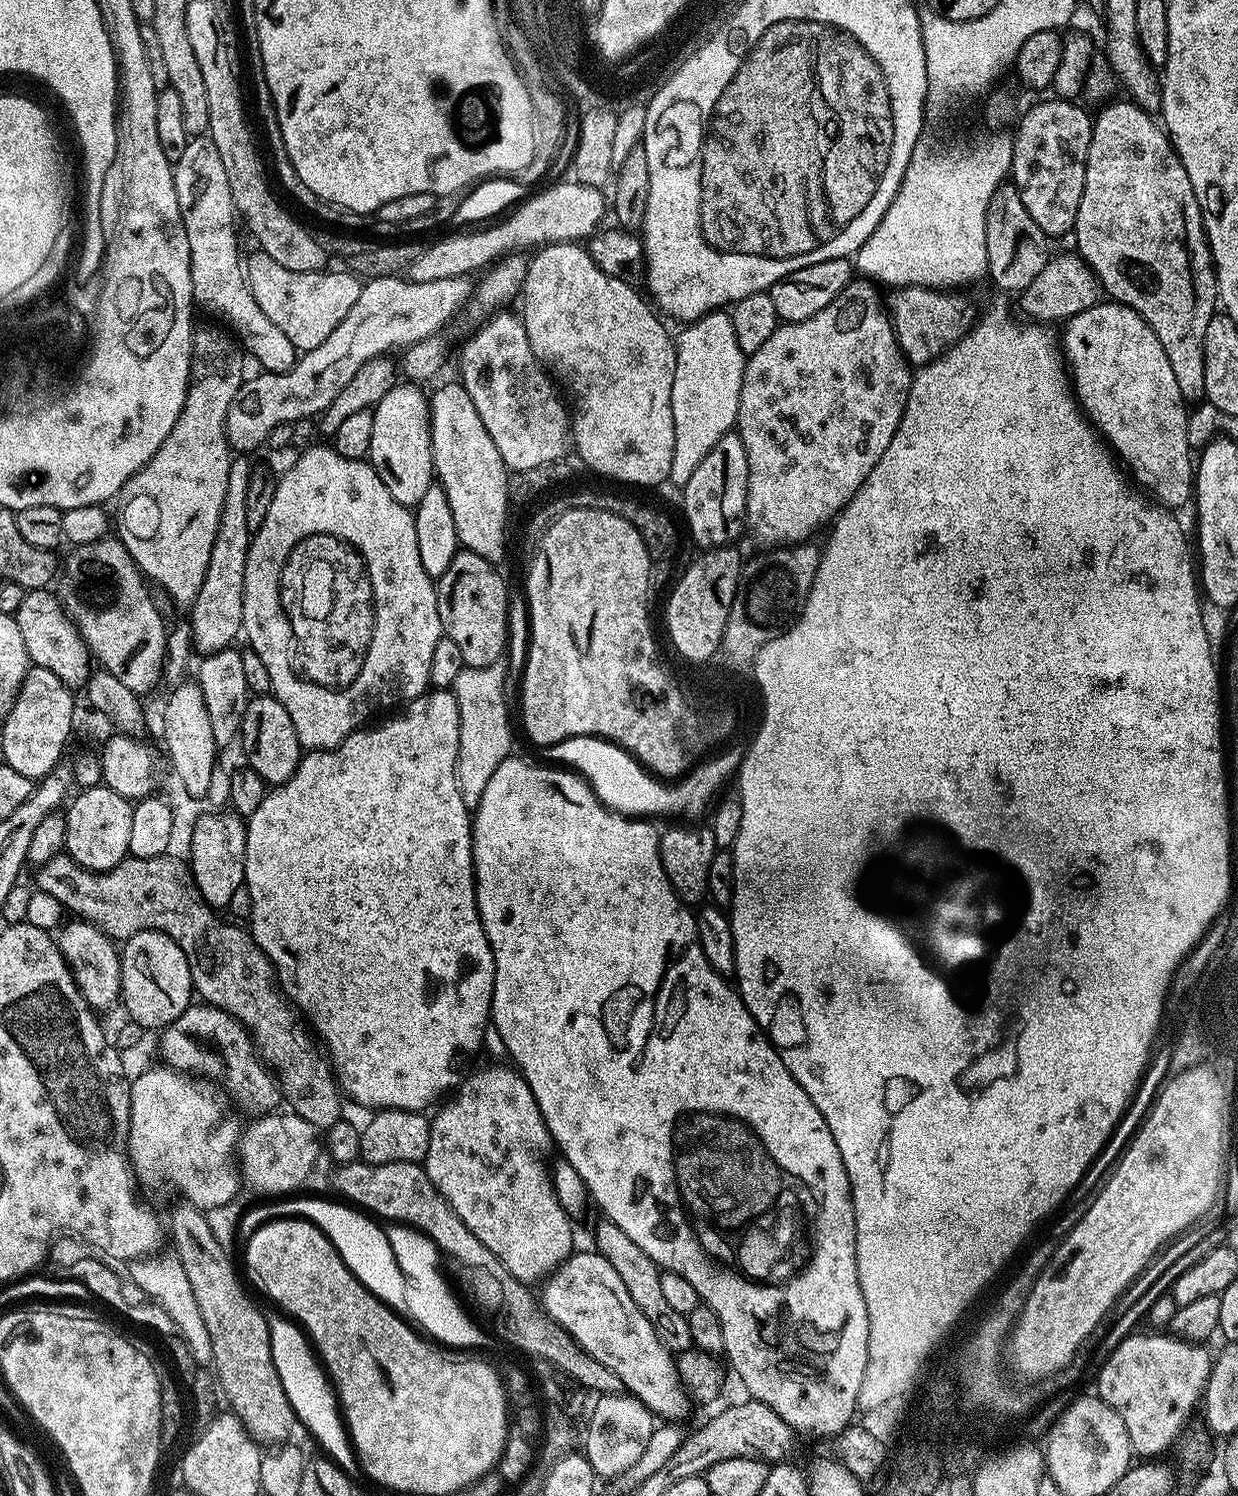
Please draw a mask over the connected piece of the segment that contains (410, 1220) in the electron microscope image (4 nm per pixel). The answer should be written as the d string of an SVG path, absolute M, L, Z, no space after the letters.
M359 1160L334 1168L330 1184L334 1191L342 1194L345 1201L395 1223L403 1223L420 1231L448 1259L458 1262L458 1266L473 1271L474 1267L496 1264L499 1259L474 1238L470 1230L451 1208L437 1194L419 1163L386 1163L369 1165Z

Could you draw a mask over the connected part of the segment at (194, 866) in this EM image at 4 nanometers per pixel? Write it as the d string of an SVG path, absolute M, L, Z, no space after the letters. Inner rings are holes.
M235 811L204 812L190 828L191 851L190 871L200 897L214 910L227 909L234 890L245 886L246 838L248 829L245 821Z

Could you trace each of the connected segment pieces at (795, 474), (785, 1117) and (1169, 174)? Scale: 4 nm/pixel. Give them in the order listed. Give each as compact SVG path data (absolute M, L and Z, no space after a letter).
M853 278L848 281L840 293L818 314L805 320L794 320L781 323L756 352L747 357L744 366L744 377L740 386L740 405L736 415L735 427L738 429L748 463L748 497L744 507L746 528L752 531L752 536L760 544L776 544L775 546L790 546L808 542L812 535L829 522L835 521L840 515L840 509L852 501L852 496L866 482L870 470L886 454L886 446L890 446L890 438L894 438L894 430L898 430L904 407L908 401L908 392L912 388L913 369L910 367L908 357L900 348L897 339L896 326L893 317L884 309L884 300L880 292L868 280Z
M516 759L504 760L498 766L498 770L494 770L486 790L482 790L482 798L471 817L472 874L476 882L476 909L494 954L491 1027L494 1032L496 1028L501 1042L504 1043L505 1050L512 1055L513 1061L511 1060L511 1063L515 1065L524 1081L530 1086L559 1155L568 1160L570 1166L581 1176L581 1180L588 1188L588 1193L595 1206L597 1204L608 1215L605 1217L621 1228L626 1234L626 1238L638 1242L638 1246L642 1246L642 1250L646 1250L648 1257L657 1266L674 1274L682 1274L682 1278L686 1278L686 1282L690 1282L690 1286L694 1286L694 1290L698 1290L701 1301L710 1305L714 1314L718 1314L718 1322L722 1322L723 1355L726 1357L727 1363L732 1363L733 1370L740 1375L745 1390L749 1392L747 1395L753 1400L764 1403L770 1410L776 1411L785 1423L794 1426L796 1432L802 1428L838 1429L840 1418L853 1418L846 1416L846 1414L854 1408L854 1402L860 1399L860 1387L868 1361L868 1315L866 1314L864 1299L860 1293L858 1270L856 1269L856 1215L852 1205L850 1178L846 1174L842 1154L838 1154L838 1142L834 1142L834 1134L830 1134L830 1126L826 1126L826 1118L822 1118L818 1106L814 1106L814 1102L810 1102L810 1094L806 1094L806 1090L802 1090L802 1086L798 1086L798 1082L790 1074L790 1070L786 1070L782 1058L776 1053L776 1048L768 1041L768 1037L765 1036L763 1030L758 1026L758 1022L750 1014L750 1010L744 1004L739 991L723 977L720 977L710 966L710 962L700 945L700 935L696 929L696 916L693 913L688 913L691 911L680 903L676 897L676 891L672 888L672 883L668 881L668 876L664 872L664 867L660 861L661 833L655 832L647 824L649 822L647 819L629 818L602 805L592 789L575 771L562 770L564 772L559 772L561 769L556 766L535 768L534 765L527 764L524 760Z
M1130 100L1125 102L1116 102L1106 107L1099 115L1096 114L1093 121L1090 150L1087 158L1086 182L1082 192L1082 202L1076 215L1076 227L1074 237L1079 255L1095 270L1099 277L1103 291L1108 292L1113 301L1118 304L1125 304L1128 308L1133 308L1142 319L1154 330L1158 342L1166 350L1166 358L1170 358L1170 370L1174 370L1174 378L1178 378L1178 390L1184 395L1185 401L1198 402L1204 400L1204 387L1206 386L1206 362L1204 361L1204 339L1206 338L1206 326L1210 326L1210 318L1218 308L1218 285L1216 283L1216 274L1213 271L1211 255L1191 256L1188 253L1188 220L1198 216L1198 205L1192 195L1193 186L1190 183L1189 174L1182 166L1180 156L1177 155L1175 148L1172 147L1171 139L1168 134L1155 122L1149 113L1143 108L1138 107Z

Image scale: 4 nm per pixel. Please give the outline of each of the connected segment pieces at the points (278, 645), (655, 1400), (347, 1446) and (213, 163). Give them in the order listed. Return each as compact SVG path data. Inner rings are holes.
M308 446L305 447L299 454L301 454L301 456L293 462L292 469L290 469L284 477L281 478L280 476L279 479L275 481L273 500L270 502L270 506L266 510L266 518L262 522L261 528L258 529L251 537L248 546L246 574L244 575L244 623L242 625L242 632L245 637L248 635L247 643L258 654L258 658L262 658L262 666L266 666L266 674L270 674L270 682L272 683L271 695L275 696L278 702L282 702L282 706L286 706L286 714L290 714L290 722L294 722L294 730L298 734L298 742L300 743L301 749L327 750L329 748L338 747L351 732L357 731L357 729L361 726L367 725L369 721L371 721L368 719L370 719L375 712L380 712L383 708L392 708L395 704L401 703L400 705L403 705L409 700L416 700L418 697L423 696L425 692L429 691L430 685L428 683L428 679L430 678L430 658L434 658L434 646L438 646L438 642L440 641L440 637L442 635L442 629L440 627L440 619L438 618L438 606L436 605L436 586L433 577L427 569L424 568L423 560L418 552L415 515L413 515L413 513L409 511L405 505L399 504L394 498L394 494L390 494L390 490L386 487L386 485L384 485L382 478L378 478L378 474L374 469L372 469L371 463L369 463L367 459L347 460L346 458L342 458L342 454L338 454L335 448L331 446L325 446L325 448L314 448L314 446ZM268 528L280 528L280 532L284 532L284 530L286 530L286 538L288 538L288 534L290 534L290 528L294 528L294 534L292 534L292 536L296 536L296 538L300 536L300 538L292 544L292 546L294 546L294 550L292 550L292 552L290 552L290 556L288 556L288 558L292 558L292 560L290 560L290 566L288 566L288 570L286 570L286 576L282 576L282 584L278 584L278 604L276 604L276 584L274 584L274 582L270 582L270 576L268 576ZM356 650L360 650L360 652L368 658L368 662L366 662L366 666L364 666L362 676L360 676L360 678L356 678L356 676L354 676L354 688L350 688L350 690L348 690L348 694L344 694L344 688L342 688L342 684L344 684L344 674L342 674L342 672L344 672L344 666L346 666L348 658L350 658Z
M595 1250L579 1252L569 1256L543 1285L543 1310L571 1333L586 1354L613 1371L651 1415L661 1416L664 1422L678 1422L674 1420L688 1412L690 1396L680 1379L677 1357L660 1341L646 1314L634 1306L618 1270Z
M274 1314L268 1316L271 1357L274 1359L275 1369L282 1380L283 1389L286 1390L296 1419L301 1425L305 1424L320 1442L323 1447L321 1449L335 1460L350 1478L356 1478L356 1475L359 1477L362 1470L351 1446L333 1385L317 1360L305 1333L293 1321L283 1315L280 1316Z
M203 135L189 139L182 158L174 165L172 177L178 194L178 206L184 219L186 238L190 242L190 278L192 279L193 301L199 307L201 304L202 307L209 308L210 311L217 312L220 316L225 316L244 335L242 344L247 355L251 359L253 356L261 364L259 367L263 371L289 372L298 359L298 350L290 342L290 338L286 338L286 334L282 334L282 330L278 330L278 326L274 326L274 322L270 322L270 318L266 318L266 314L258 310L258 302L254 302L254 294L248 288L246 272L242 267L242 256L240 260L240 244L236 241L238 213L234 206L234 198L230 194L226 166L222 166L222 158L218 158L218 150L211 138Z

